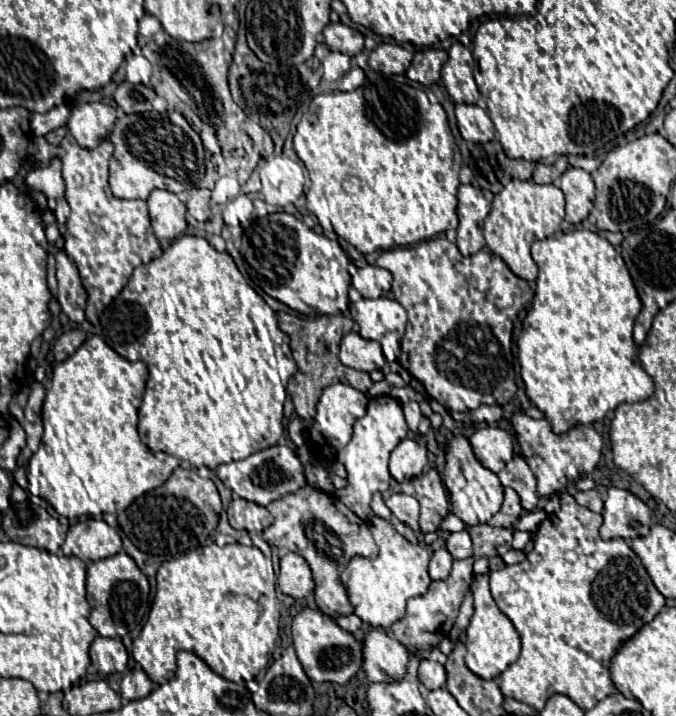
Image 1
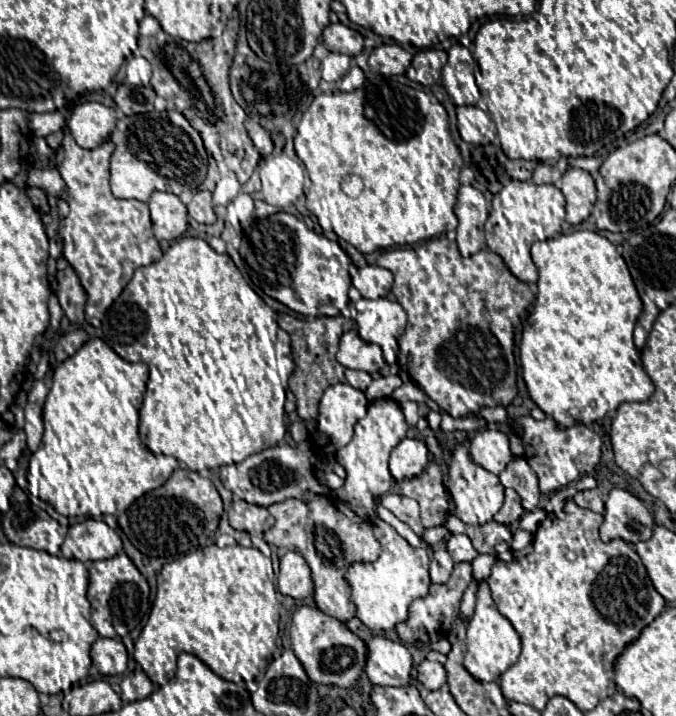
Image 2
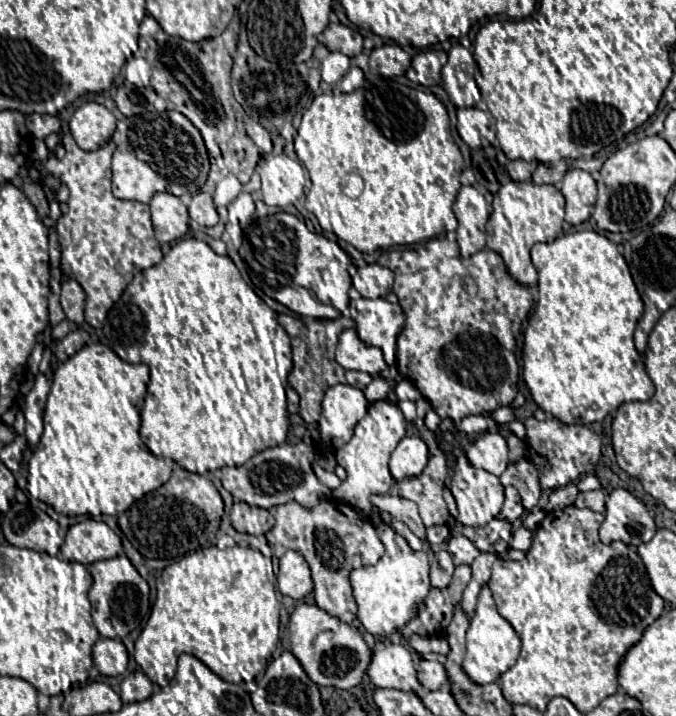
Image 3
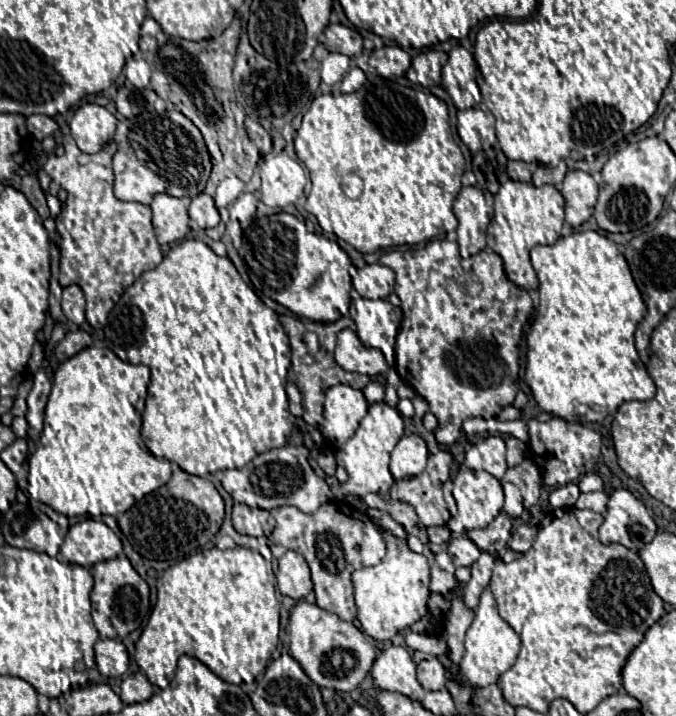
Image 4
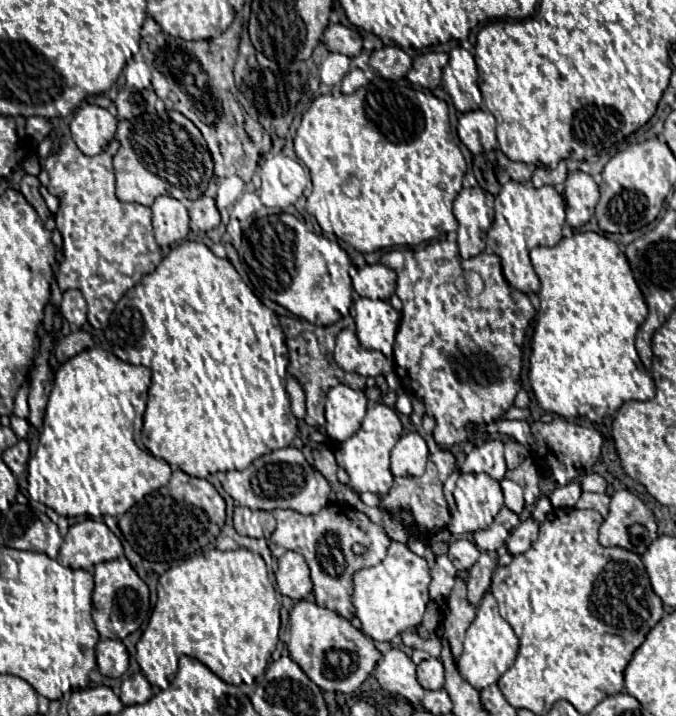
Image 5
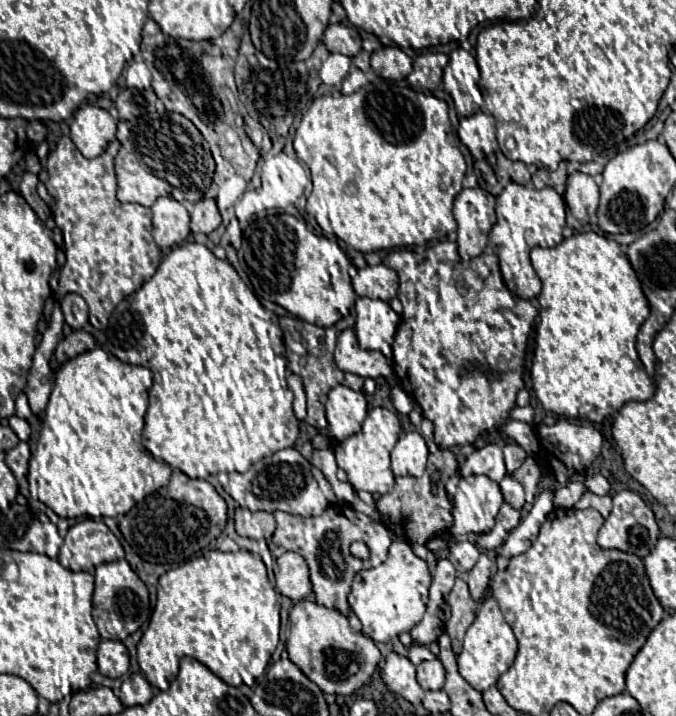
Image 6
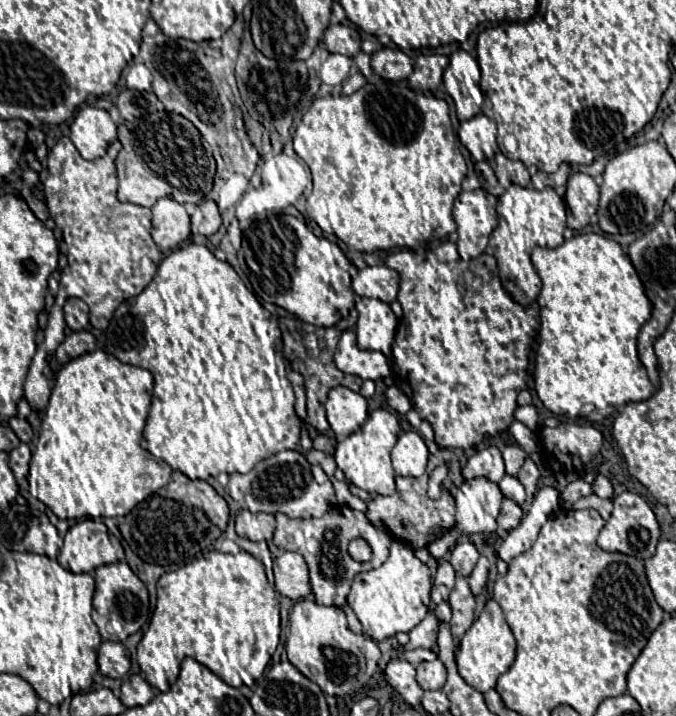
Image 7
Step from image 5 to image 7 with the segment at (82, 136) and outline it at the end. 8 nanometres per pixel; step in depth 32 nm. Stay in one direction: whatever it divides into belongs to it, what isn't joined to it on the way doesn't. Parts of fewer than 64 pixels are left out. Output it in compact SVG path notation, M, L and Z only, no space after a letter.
M82 106L70 126L70 140L86 160L106 154L110 142L116 140L116 124L102 108Z

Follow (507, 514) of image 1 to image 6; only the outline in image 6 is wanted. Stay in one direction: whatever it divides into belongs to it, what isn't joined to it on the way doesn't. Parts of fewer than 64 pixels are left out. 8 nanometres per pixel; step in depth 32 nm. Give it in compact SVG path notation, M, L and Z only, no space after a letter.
M506 475L506 477L499 483L502 494L504 494L504 500L506 504L512 504L512 508L516 510L522 510L525 504L525 492L524 488L512 480L512 477Z

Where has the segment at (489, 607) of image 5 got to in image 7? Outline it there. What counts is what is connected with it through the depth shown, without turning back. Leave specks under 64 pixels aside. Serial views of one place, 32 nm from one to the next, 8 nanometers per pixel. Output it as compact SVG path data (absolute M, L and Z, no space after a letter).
M488 600L480 612L480 616L474 620L474 624L466 630L460 650L456 652L456 664L460 676L478 692L488 692L496 686L498 676L502 676L514 662L516 656L516 640L512 630L508 628L502 608L496 604L496 600Z

